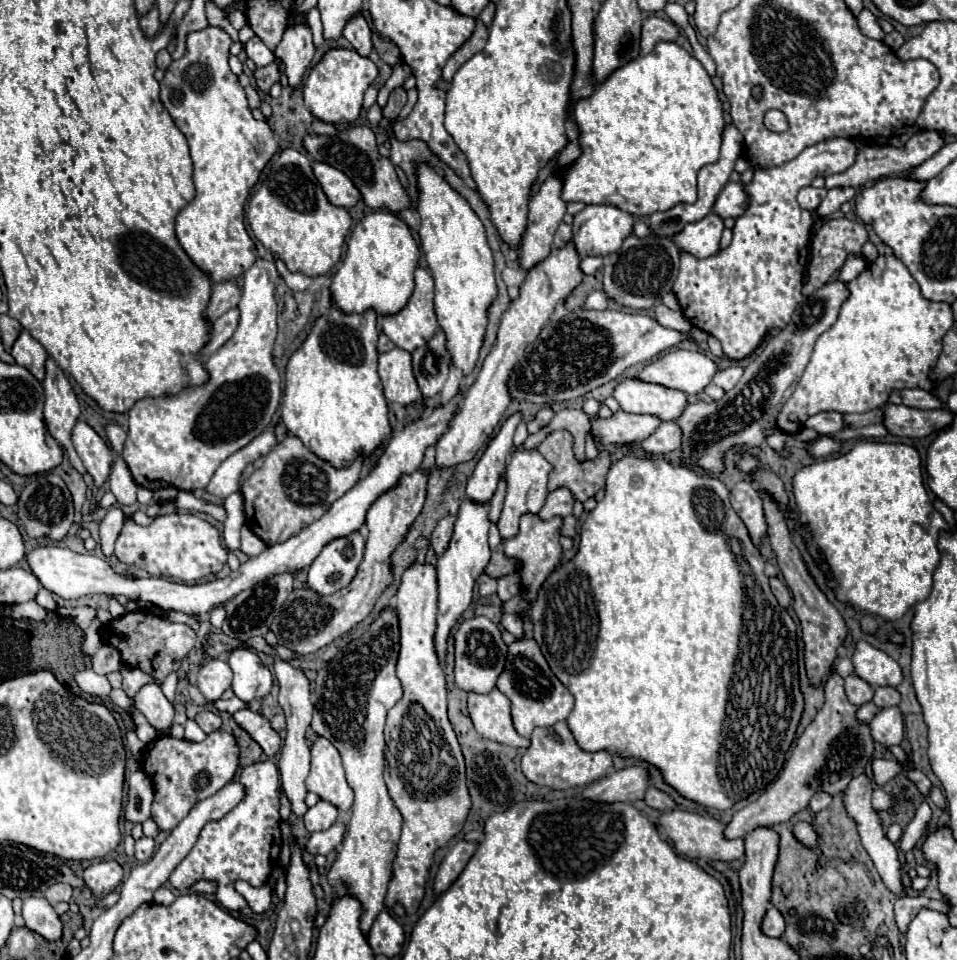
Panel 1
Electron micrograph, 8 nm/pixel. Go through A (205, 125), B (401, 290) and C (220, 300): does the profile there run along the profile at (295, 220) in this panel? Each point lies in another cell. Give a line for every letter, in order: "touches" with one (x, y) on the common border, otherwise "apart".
A: touches (246, 220)
B: touches (344, 248)
C: apart

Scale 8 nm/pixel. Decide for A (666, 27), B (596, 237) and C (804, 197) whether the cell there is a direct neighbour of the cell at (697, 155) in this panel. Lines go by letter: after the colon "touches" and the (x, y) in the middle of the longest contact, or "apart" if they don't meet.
A: touches (655, 45)
B: touches (616, 207)
C: apart

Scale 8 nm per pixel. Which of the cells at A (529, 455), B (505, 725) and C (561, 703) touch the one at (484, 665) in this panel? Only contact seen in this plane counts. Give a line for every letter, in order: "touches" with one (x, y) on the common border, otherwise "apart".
A: apart
B: touches (481, 693)
C: touches (503, 667)

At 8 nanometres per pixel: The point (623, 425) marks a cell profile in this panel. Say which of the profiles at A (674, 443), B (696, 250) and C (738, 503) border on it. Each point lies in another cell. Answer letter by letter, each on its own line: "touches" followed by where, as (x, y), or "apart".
A: touches (645, 437)
B: apart
C: apart

